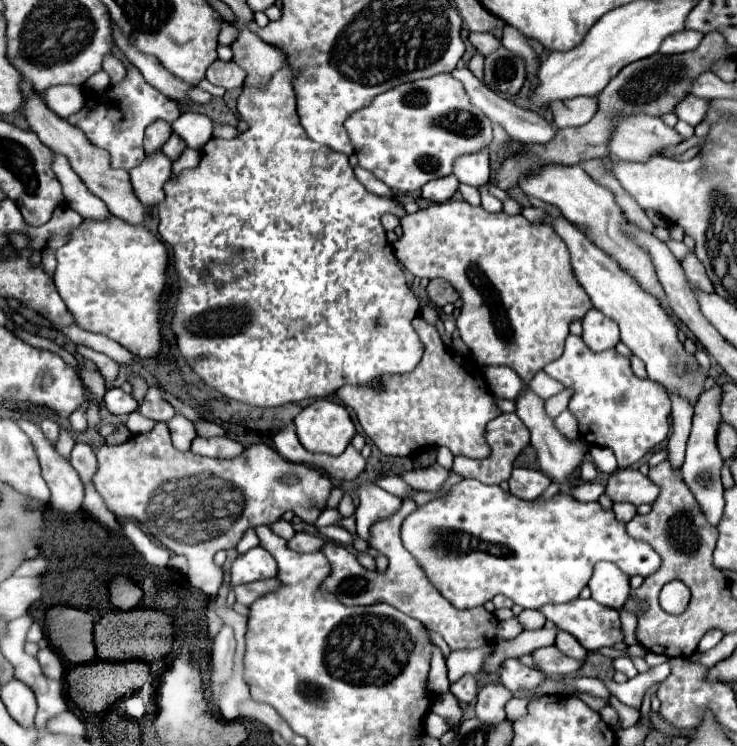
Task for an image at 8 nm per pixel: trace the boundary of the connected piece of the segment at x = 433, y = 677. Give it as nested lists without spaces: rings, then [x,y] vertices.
[[[435,648],[435,652],[433,652],[431,670],[429,670],[429,678],[427,678],[427,688],[433,694],[443,694],[443,692],[449,690],[447,666],[445,666],[445,658],[443,658],[443,654],[441,654],[439,648]]]

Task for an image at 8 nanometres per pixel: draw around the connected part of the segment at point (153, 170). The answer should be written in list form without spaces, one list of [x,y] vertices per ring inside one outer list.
[[[157,152],[155,156],[147,156],[141,166],[129,172],[129,176],[133,192],[143,206],[155,206],[165,198],[163,186],[171,178],[171,160],[167,160],[163,152]]]

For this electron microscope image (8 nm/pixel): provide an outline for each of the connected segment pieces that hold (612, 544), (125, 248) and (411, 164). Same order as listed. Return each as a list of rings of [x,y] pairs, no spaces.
[[[473,478],[461,480],[449,490],[449,494],[417,506],[415,512],[403,520],[401,540],[419,562],[429,582],[439,588],[439,594],[457,610],[483,606],[497,594],[531,610],[541,610],[545,604],[575,600],[587,586],[593,566],[599,560],[613,562],[627,576],[649,576],[659,568],[659,554],[649,544],[631,540],[625,532],[625,524],[617,522],[613,510],[603,510],[599,502],[579,502],[577,498],[563,494],[555,494],[547,502],[527,502],[503,492],[499,486],[487,486]]]
[[[111,216],[111,220],[103,220],[103,224],[83,220],[83,224],[71,232],[69,242],[57,250],[53,282],[61,300],[75,316],[77,326],[87,332],[109,336],[139,358],[157,358],[161,354],[161,294],[167,278],[167,264],[167,248],[159,238],[147,232],[145,226],[125,224],[115,216]]]
[[[435,74],[431,78],[407,82],[379,94],[371,106],[357,110],[345,122],[345,128],[355,146],[359,166],[373,172],[393,192],[415,192],[435,178],[449,176],[459,156],[475,154],[493,142],[491,120],[471,104],[463,84],[459,84],[459,80],[455,80],[451,74]]]

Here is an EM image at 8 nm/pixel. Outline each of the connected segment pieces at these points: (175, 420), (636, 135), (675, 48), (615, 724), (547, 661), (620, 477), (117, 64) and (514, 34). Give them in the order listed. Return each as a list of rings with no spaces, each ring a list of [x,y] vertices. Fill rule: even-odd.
[[[175,414],[175,416],[167,422],[167,426],[169,426],[169,432],[171,432],[171,438],[173,438],[175,448],[179,448],[179,450],[183,450],[183,452],[189,450],[191,440],[197,436],[197,434],[195,434],[195,428],[193,428],[193,422],[187,420],[187,418],[181,416],[181,414]]]
[[[631,116],[631,120],[623,120],[619,132],[615,132],[615,140],[611,140],[611,156],[619,160],[649,162],[653,156],[675,148],[681,142],[683,138],[675,128],[665,126],[661,118]]]
[[[683,30],[683,32],[675,32],[671,36],[667,36],[659,48],[659,52],[663,54],[679,54],[679,52],[689,52],[695,50],[703,40],[701,32],[695,30]]]
[[[607,704],[607,708],[603,708],[599,714],[601,714],[601,718],[605,720],[605,724],[609,724],[609,726],[615,728],[615,730],[619,728],[619,714],[617,714],[617,710],[615,710],[611,704]]]
[[[547,646],[547,648],[539,648],[533,652],[533,658],[537,662],[537,666],[543,672],[549,674],[559,674],[559,676],[567,676],[577,672],[585,660],[575,660],[575,658],[567,658],[563,652],[559,652],[555,646]]]
[[[625,468],[609,476],[605,494],[611,498],[611,502],[629,502],[633,506],[641,506],[655,502],[659,496],[659,488],[651,478],[643,476],[639,470]]]
[[[107,54],[107,58],[103,58],[103,70],[111,76],[111,82],[119,82],[125,76],[125,66],[113,54]]]
[[[505,24],[501,44],[507,46],[511,52],[517,52],[517,56],[523,56],[523,60],[527,60],[527,74],[535,74],[537,72],[537,68],[539,68],[537,52],[533,52],[527,36],[523,36],[517,28],[511,28],[509,24]]]

